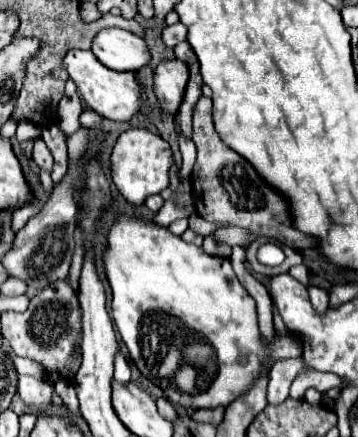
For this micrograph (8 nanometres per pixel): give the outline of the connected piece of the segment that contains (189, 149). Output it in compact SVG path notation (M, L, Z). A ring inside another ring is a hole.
M179 137L179 149L181 149L181 157L183 157L183 165L179 169L179 177L185 179L191 175L193 171L193 163L195 163L195 145L193 141L185 141L183 137Z

